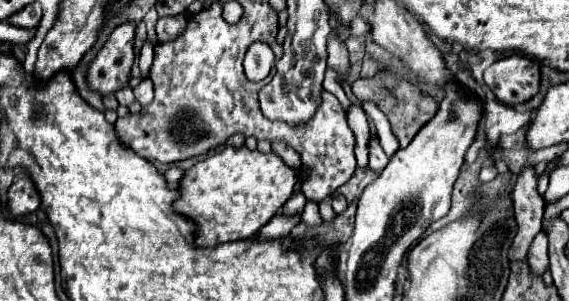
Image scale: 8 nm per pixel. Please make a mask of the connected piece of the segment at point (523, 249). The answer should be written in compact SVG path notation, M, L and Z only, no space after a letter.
M532 165L524 167L518 173L518 179L512 189L514 217L518 221L518 235L510 247L510 261L524 259L532 239L542 231L542 215L546 201L536 189L538 177Z

